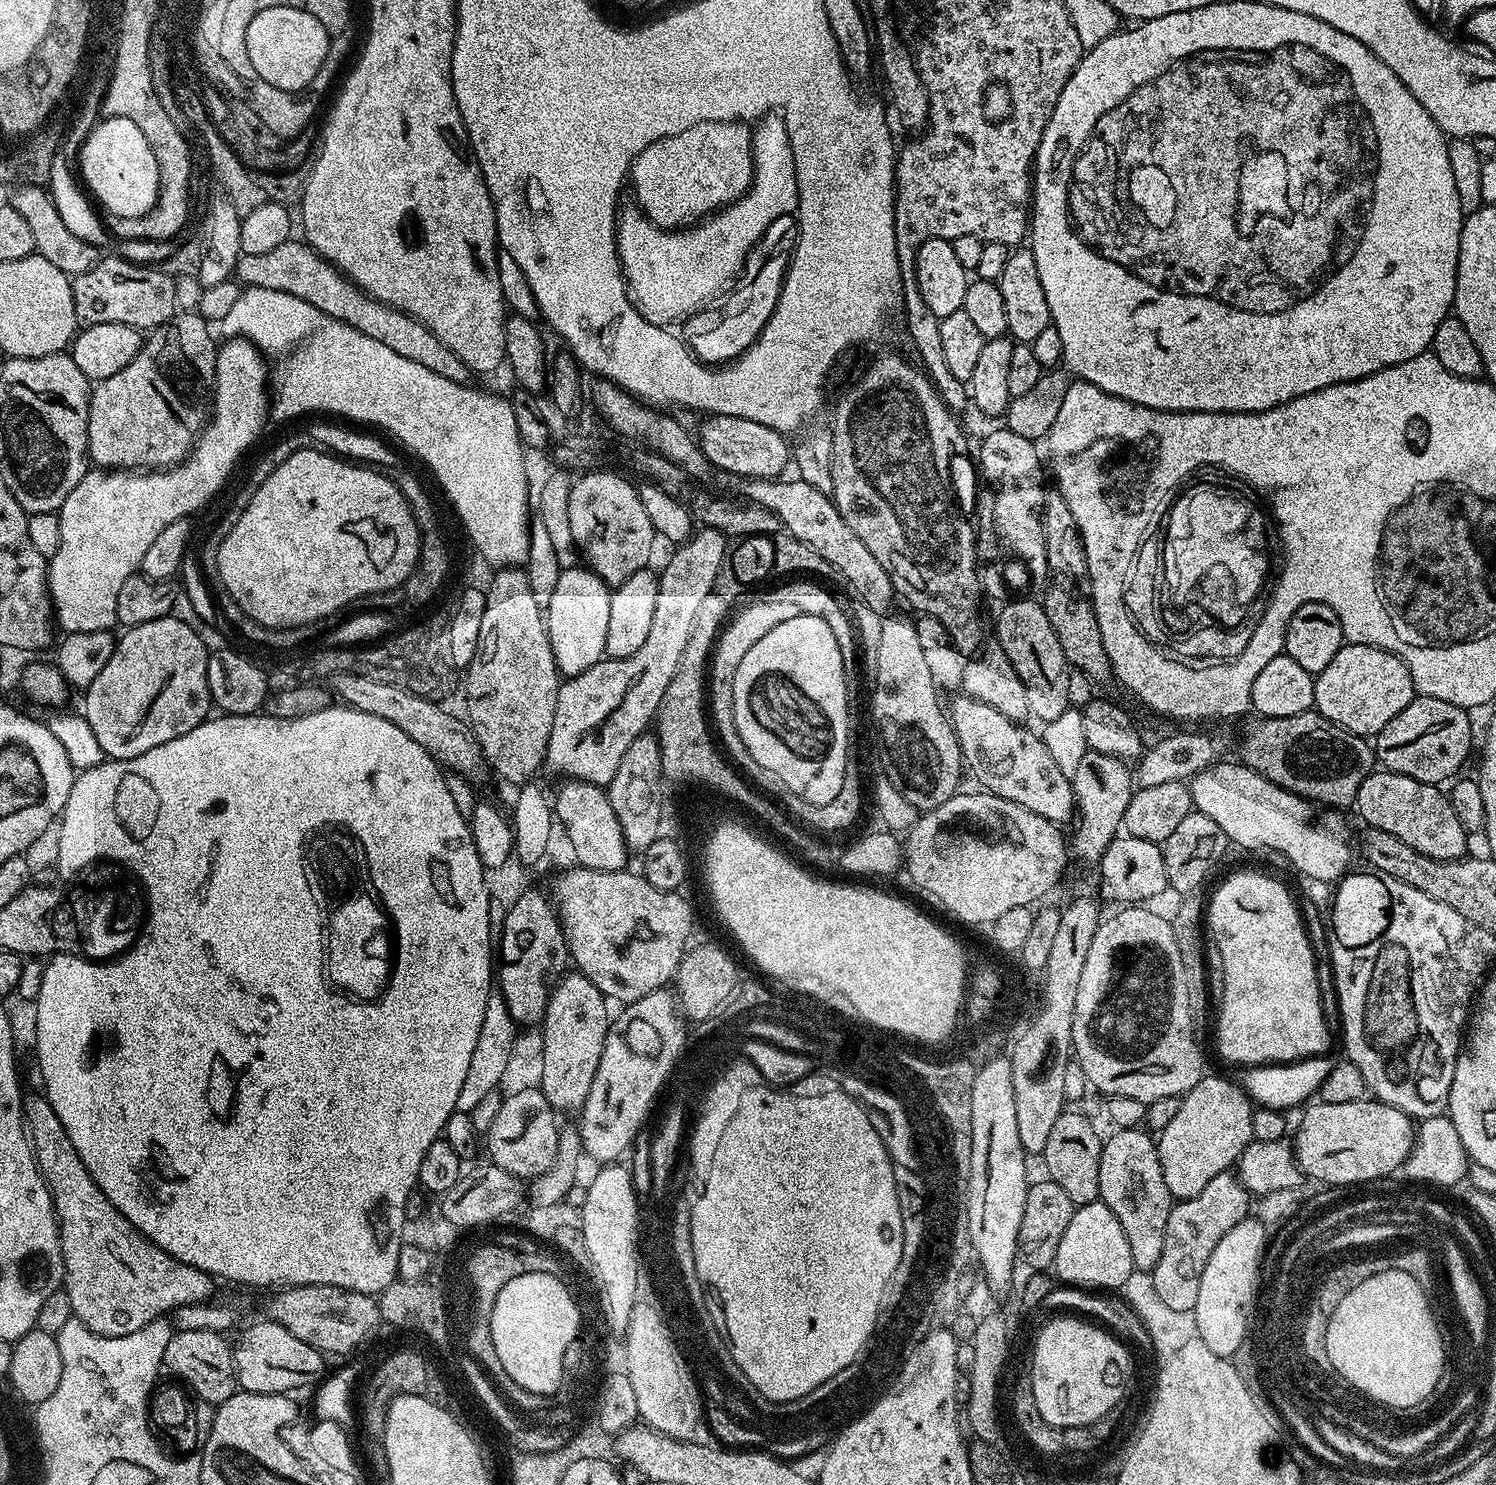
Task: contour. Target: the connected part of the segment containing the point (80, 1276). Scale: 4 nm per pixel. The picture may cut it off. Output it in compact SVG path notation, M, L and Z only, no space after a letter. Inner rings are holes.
M29 1091L27 1095L25 1095L24 1123L26 1125L28 1138L32 1142L32 1153L36 1159L36 1165L42 1174L42 1178L46 1182L46 1186L50 1190L52 1205L56 1211L56 1220L60 1224L60 1249L62 1250L62 1258L64 1259L64 1283L62 1285L62 1290L70 1298L72 1315L75 1319L82 1321L90 1330L94 1330L94 1334L98 1334L99 1336L125 1336L126 1334L134 1334L134 1330L142 1330L152 1320L161 1319L165 1314L172 1314L178 1307L184 1307L187 1304L203 1304L211 1301L213 1297L215 1297L212 1295L216 1292L217 1281L213 1279L213 1277L202 1270L198 1270L194 1266L190 1266L186 1262L182 1262L178 1258L174 1258L170 1254L166 1254L166 1250L154 1246L154 1242L147 1240L147 1238L145 1238L145 1236L143 1236L142 1233L112 1205L110 1198L106 1198L106 1194L102 1194L102 1190L98 1190L94 1178L90 1178L86 1166L82 1166L82 1158L78 1158L78 1150L74 1150L74 1142L70 1142L70 1134L66 1134L66 1126L62 1126L62 1122L58 1122L58 1114L54 1114L50 1102L39 1091L32 1093Z

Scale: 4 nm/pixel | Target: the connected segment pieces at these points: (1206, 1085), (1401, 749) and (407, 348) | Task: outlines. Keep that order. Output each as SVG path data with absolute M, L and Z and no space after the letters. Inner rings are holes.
M1205 1074L1189 1092L1184 1093L1178 1114L1174 1114L1174 1119L1158 1133L1156 1140L1158 1158L1162 1162L1162 1178L1166 1178L1166 1190L1170 1190L1173 1201L1194 1198L1194 1194L1202 1191L1217 1174L1227 1172L1235 1165L1242 1150L1246 1150L1246 1146L1253 1141L1253 1107L1253 1101L1243 1087L1224 1076Z
M1417 695L1398 718L1374 737L1375 759L1379 763L1381 760L1389 772L1409 776L1423 784L1443 785L1443 780L1451 781L1457 775L1455 772L1472 752L1472 720L1468 716L1471 715L1465 709L1442 702L1442 698Z
M289 238L282 242L282 246L274 246L274 250L267 254L241 255L234 276L250 288L282 290L286 294L294 294L294 298L310 302L310 306L322 310L322 314L354 326L366 334L366 338L374 338L374 342L390 346L394 354L402 354L402 358L410 358L410 362L419 362L426 366L426 370L434 370L434 374L450 378L450 382L468 384L470 378L473 379L474 373L466 366L466 362L462 362L462 358L458 358L458 354L454 354L454 350L440 341L421 320L415 320L410 314L366 295L355 282L326 258L319 256L303 239Z

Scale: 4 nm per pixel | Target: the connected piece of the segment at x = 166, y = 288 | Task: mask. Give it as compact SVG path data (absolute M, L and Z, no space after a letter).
M119 254L97 259L93 268L72 280L76 322L80 326L98 326L106 322L118 322L122 326L134 326L151 330L176 315L176 284L156 266L135 264Z

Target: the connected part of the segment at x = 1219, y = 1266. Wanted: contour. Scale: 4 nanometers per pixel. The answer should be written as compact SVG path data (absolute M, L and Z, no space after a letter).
M1249 1218L1238 1222L1234 1230L1222 1234L1222 1242L1214 1246L1214 1254L1210 1254L1206 1270L1202 1270L1202 1286L1198 1286L1198 1302L1194 1313L1195 1335L1219 1356L1233 1357L1250 1332L1248 1319L1251 1316L1253 1319L1258 1308L1258 1291L1254 1281L1265 1259L1264 1235L1266 1229L1259 1219Z

